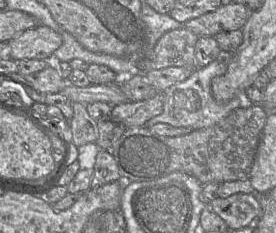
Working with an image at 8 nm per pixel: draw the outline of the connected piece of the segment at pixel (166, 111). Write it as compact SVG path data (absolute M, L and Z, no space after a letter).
M217 59L205 67L198 67L184 81L179 82L167 90L164 94L164 104L162 114L152 118L146 126L155 124L168 124L173 127L190 128L192 131L212 127L227 118L233 111L239 108L248 108L254 103L248 97L246 91L240 92L235 98L227 103L220 104L212 96L211 81L226 72L227 66Z

